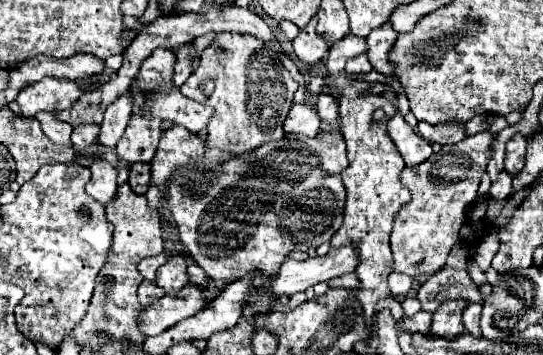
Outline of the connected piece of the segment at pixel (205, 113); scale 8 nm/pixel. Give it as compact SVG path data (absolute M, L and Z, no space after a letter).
M158 48L150 58L146 58L138 70L138 76L134 78L130 92L134 98L132 116L128 122L128 128L120 142L116 144L114 152L120 160L132 164L132 162L150 162L158 150L158 140L162 134L162 122L170 120L172 124L184 124L184 128L198 134L204 130L214 114L212 108L200 106L198 102L186 98L180 88L174 84L174 64L176 64L176 50L172 48Z

